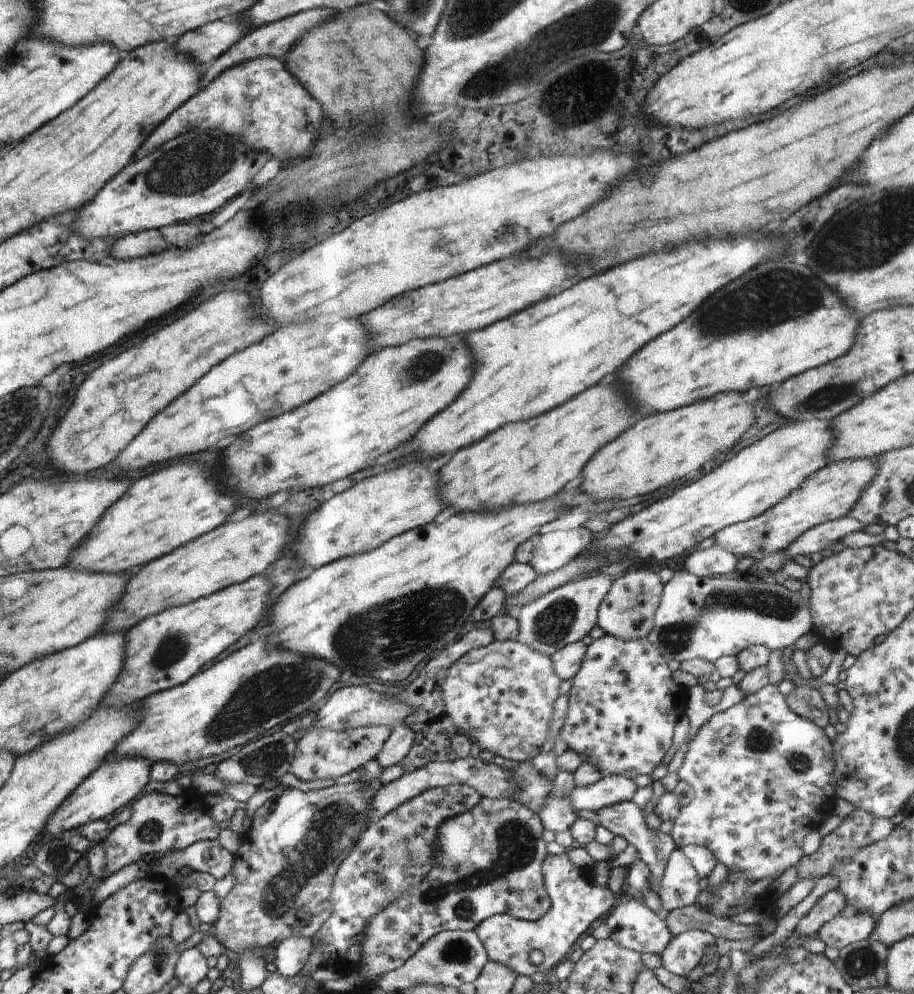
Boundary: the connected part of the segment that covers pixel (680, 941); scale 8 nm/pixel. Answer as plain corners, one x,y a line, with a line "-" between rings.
691,930
680,933
668,943
659,954
661,966
672,974
685,977
699,965
702,956
709,951
710,946
716,945
716,938
710,933

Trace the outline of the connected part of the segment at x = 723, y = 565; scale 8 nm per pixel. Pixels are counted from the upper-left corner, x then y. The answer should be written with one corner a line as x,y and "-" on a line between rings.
718,543
707,549
694,551
686,558
682,571
704,578
726,576
736,570
738,559

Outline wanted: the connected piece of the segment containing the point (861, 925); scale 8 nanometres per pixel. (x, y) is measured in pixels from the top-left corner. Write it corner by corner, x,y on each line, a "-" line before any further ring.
857,913
852,917
835,916
820,927
816,936
826,946
841,949
853,942
868,939
874,930
876,917

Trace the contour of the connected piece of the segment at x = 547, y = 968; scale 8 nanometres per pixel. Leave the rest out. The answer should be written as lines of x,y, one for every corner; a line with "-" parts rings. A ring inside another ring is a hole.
567,853
546,855
542,863
543,881
551,900
550,910
542,918
525,921
509,915
494,915
483,920
475,928
490,961
498,961
511,968
517,975
532,976
534,972
550,975
555,967
573,950
576,940
588,930
588,926
602,918
614,906
614,894
608,888
596,885
594,875
572,864
-
540,950
544,954
541,964
530,963
530,952

